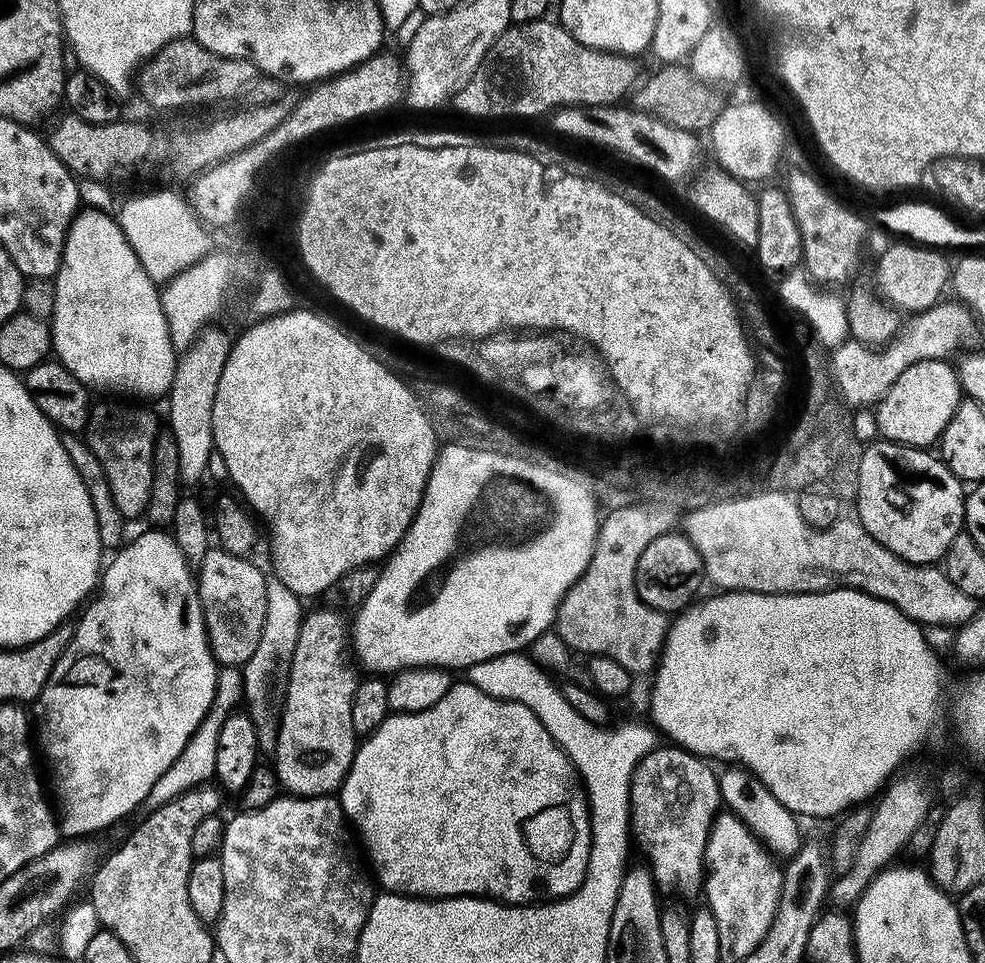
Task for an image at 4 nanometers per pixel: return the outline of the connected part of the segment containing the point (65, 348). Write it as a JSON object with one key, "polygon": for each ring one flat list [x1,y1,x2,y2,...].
{"polygon":[[89,207,76,213,64,239,64,253,54,283,56,301,50,321,54,356,66,366,66,370,70,370,70,374,74,374,74,378,87,384,89,389,121,392,124,395,121,397,135,398,140,402,152,402,148,400,170,392,178,349,171,342,161,289,157,281,146,274,115,215]]}

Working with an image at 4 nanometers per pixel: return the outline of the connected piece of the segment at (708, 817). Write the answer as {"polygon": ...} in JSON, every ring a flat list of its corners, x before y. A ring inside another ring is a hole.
{"polygon":[[657,746,633,770,631,835,644,851,657,889,692,896,704,883,704,855,712,824,722,808,720,782,713,765,679,746]]}

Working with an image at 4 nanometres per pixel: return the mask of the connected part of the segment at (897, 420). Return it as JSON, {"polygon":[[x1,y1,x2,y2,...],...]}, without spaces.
{"polygon":[[924,360,910,366,875,405,876,428,881,437,895,444,928,448,939,441,962,399,960,373,945,360]]}

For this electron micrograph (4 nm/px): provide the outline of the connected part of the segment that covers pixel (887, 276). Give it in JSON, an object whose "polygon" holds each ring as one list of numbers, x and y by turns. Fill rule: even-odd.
{"polygon":[[892,242,888,249,880,256,880,265,876,268,875,287,879,295,893,308,904,314,913,314,927,310,934,306,943,296,944,287,950,284,950,272,948,276,948,264,944,261,945,253,940,250,933,250,927,246,921,246,911,242]]}

